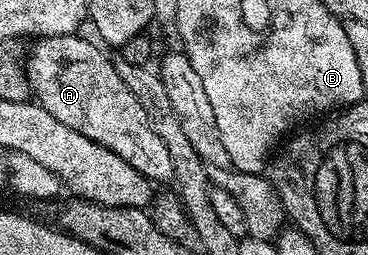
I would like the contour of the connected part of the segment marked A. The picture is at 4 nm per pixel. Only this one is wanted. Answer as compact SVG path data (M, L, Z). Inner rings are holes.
M80 34L54 35L35 41L36 48L25 59L29 91L58 122L118 154L118 158L134 166L134 170L149 182L167 185L164 183L173 179L170 150L166 150L162 138L154 134L154 126L150 126L138 98L134 98L134 94L126 90L122 78L118 78L115 63L111 59L108 61L108 52L99 43L91 44L82 37Z

